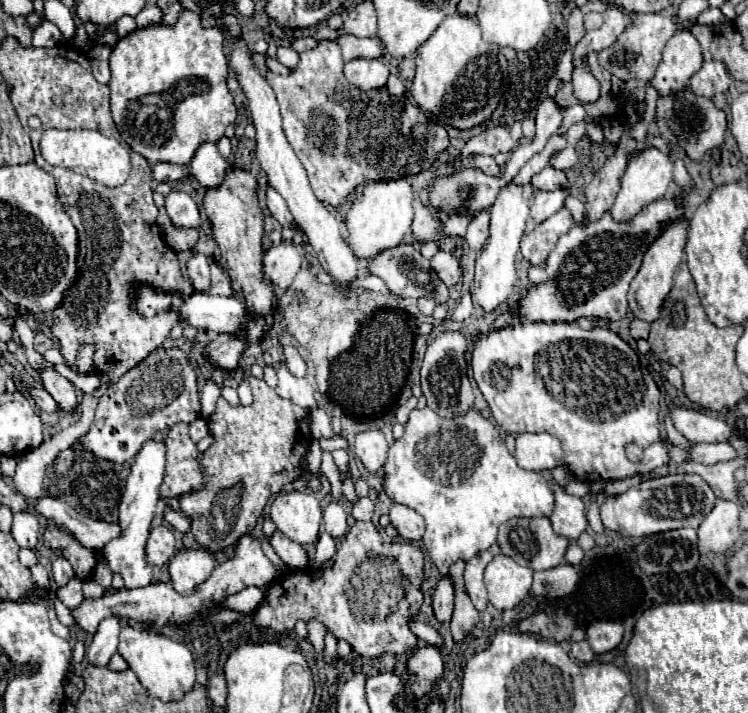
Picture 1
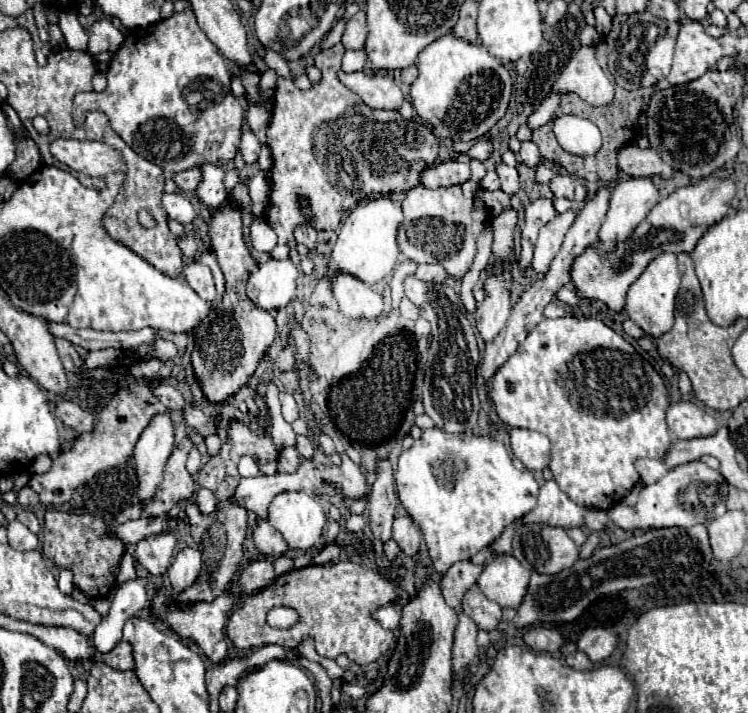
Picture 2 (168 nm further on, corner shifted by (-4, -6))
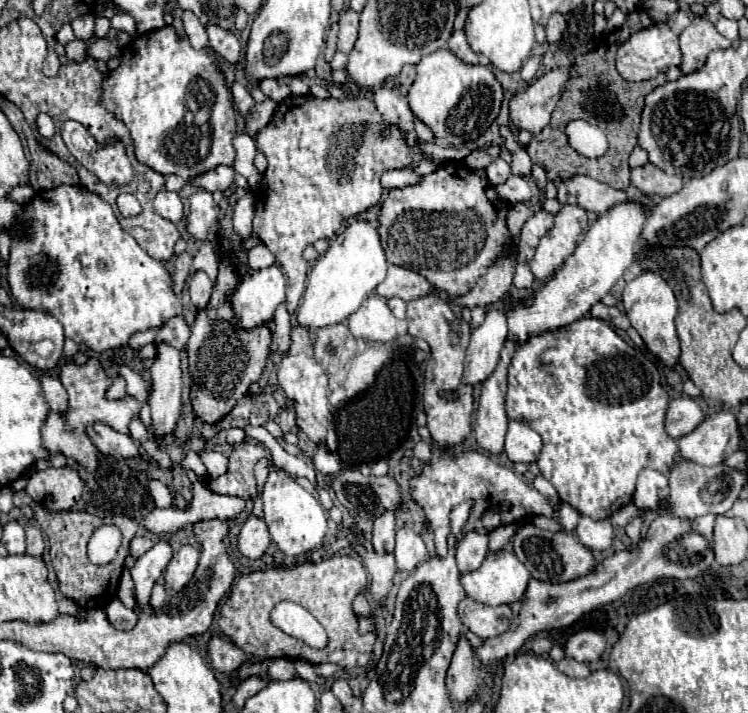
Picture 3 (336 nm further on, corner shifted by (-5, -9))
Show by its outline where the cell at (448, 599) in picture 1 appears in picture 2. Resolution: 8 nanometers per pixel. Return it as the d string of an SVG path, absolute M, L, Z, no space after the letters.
M464 559L464 561L456 561L442 577L440 587L444 591L444 597L448 599L448 603L452 603L452 607L456 607L458 613L464 593L478 581L480 573L482 573L482 565L474 565L470 559Z

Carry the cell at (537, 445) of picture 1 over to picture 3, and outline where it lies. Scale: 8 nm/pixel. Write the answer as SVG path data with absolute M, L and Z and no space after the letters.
M517 420L509 422L509 430L505 436L505 454L511 462L515 464L517 462L525 462L525 464L537 462L541 454L541 446L543 446L543 440L535 430L531 430L529 426Z

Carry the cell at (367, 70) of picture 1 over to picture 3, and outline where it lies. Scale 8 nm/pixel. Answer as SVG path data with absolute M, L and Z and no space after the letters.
M383 86L373 90L373 102L379 114L385 118L385 122L397 124L407 134L413 132L413 112L407 104L407 98L403 98L395 88Z

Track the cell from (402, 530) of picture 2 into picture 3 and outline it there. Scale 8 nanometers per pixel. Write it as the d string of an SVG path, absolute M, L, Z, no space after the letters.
M399 528L395 542L395 564L399 570L411 572L419 562L425 560L427 550L421 536L413 528Z

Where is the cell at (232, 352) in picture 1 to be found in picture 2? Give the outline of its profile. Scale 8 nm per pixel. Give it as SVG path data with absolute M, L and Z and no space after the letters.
M230 203L216 209L208 225L208 235L216 261L226 279L226 291L222 303L216 305L216 311L210 311L208 317L194 329L196 347L192 351L192 369L204 397L210 403L220 403L232 397L254 375L258 361L264 357L266 349L276 337L276 323L272 311L260 311L246 297L246 279L256 269L256 261L250 257L248 245L242 237L240 209L232 207Z

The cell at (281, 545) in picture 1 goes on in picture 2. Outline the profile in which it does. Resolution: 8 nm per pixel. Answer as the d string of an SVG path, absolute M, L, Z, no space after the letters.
M256 519L256 527L252 531L252 539L254 539L254 545L260 553L268 555L268 557L280 557L286 553L288 545L284 543L282 535L264 519Z

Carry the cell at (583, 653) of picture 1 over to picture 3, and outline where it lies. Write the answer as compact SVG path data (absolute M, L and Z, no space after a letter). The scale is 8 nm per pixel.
M563 658L563 660L557 664L557 668L559 668L563 674L573 676L573 678L585 678L585 676L591 674L591 670L589 670L587 664L577 662L577 660L573 660L573 658Z

